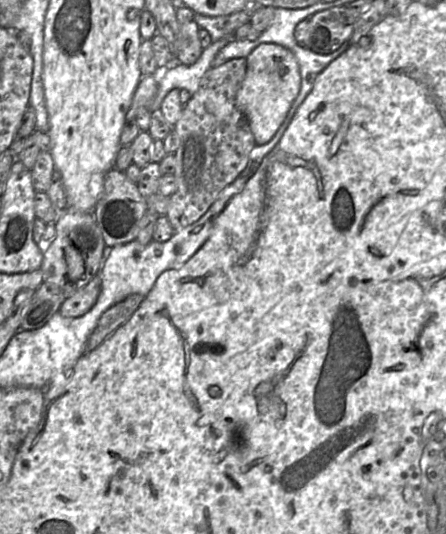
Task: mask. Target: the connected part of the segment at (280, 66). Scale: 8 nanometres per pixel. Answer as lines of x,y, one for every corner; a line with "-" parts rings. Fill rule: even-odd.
274,43
257,46
246,57
246,75
235,97
237,109
245,116
257,145
264,145
284,122
301,87
299,64
295,55

